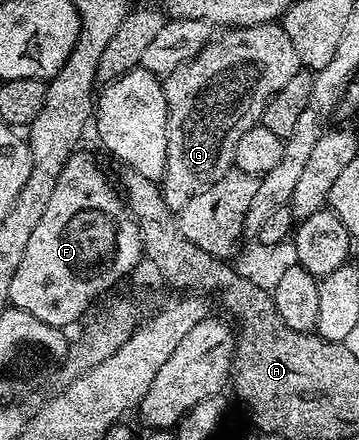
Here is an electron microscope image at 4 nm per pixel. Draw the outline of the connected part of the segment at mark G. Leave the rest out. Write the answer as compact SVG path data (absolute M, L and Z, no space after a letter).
M280 23L268 25L246 25L233 27L222 32L218 41L210 40L194 55L164 78L165 98L169 112L167 127L167 167L163 181L166 200L174 210L181 210L197 193L202 193L208 185L234 168L233 156L235 143L239 143L243 131L258 124L263 107L281 87L281 82L291 79L302 68L299 55L295 55L295 46L287 39Z

